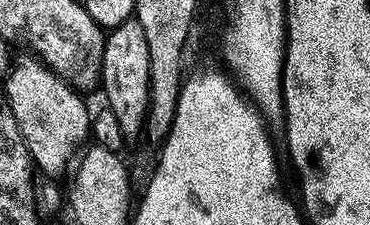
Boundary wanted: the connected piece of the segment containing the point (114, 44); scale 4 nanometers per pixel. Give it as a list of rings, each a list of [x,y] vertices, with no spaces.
[[[131,18],[120,22],[120,26],[109,29],[105,33],[105,44],[103,46],[103,56],[100,59],[101,77],[100,89],[106,95],[105,107],[116,114],[116,122],[120,122],[120,130],[123,137],[143,135],[146,126],[146,111],[150,101],[150,59],[148,58],[148,38],[144,35],[144,26],[136,18]]]

